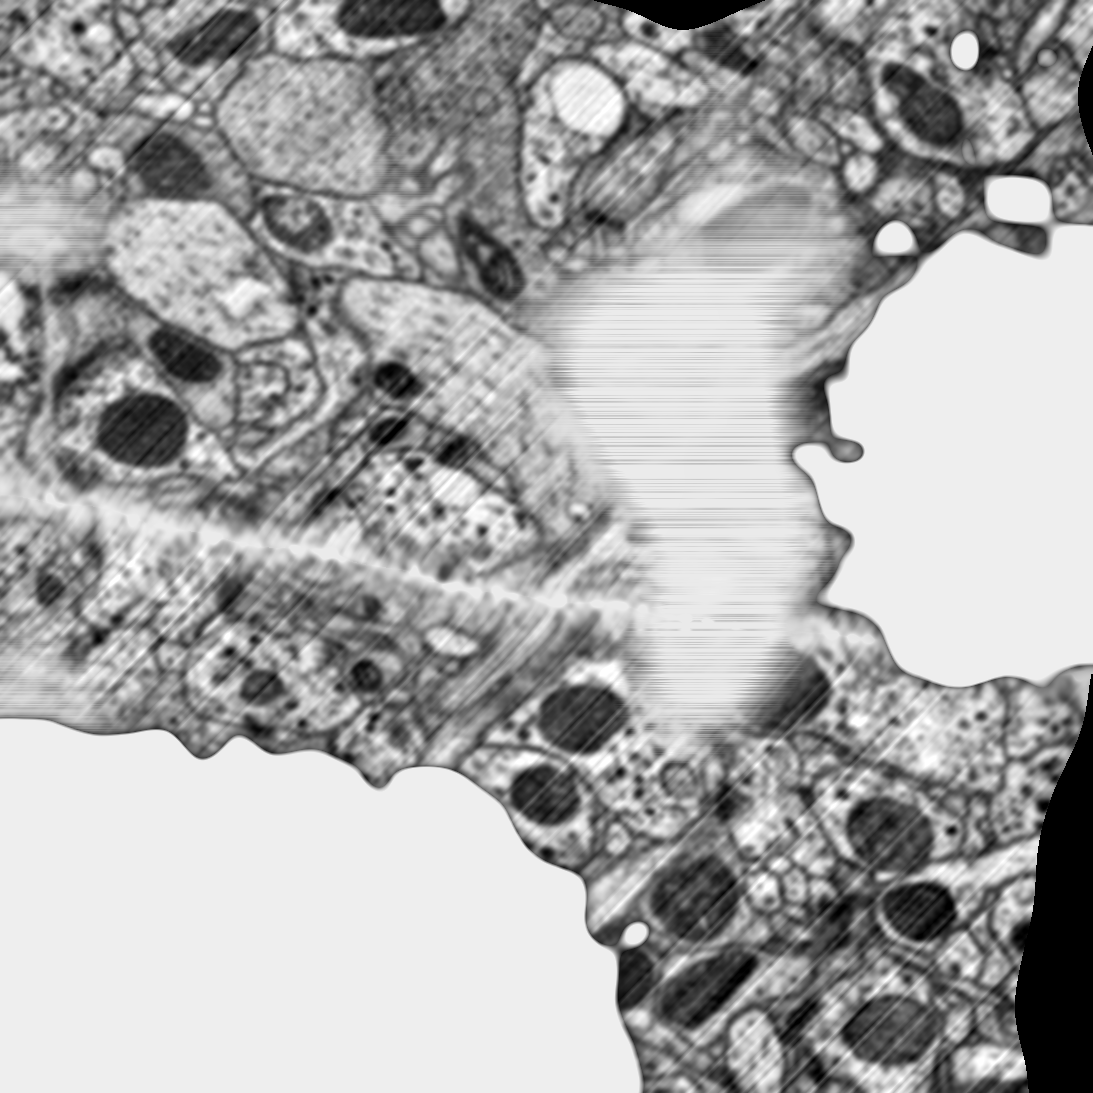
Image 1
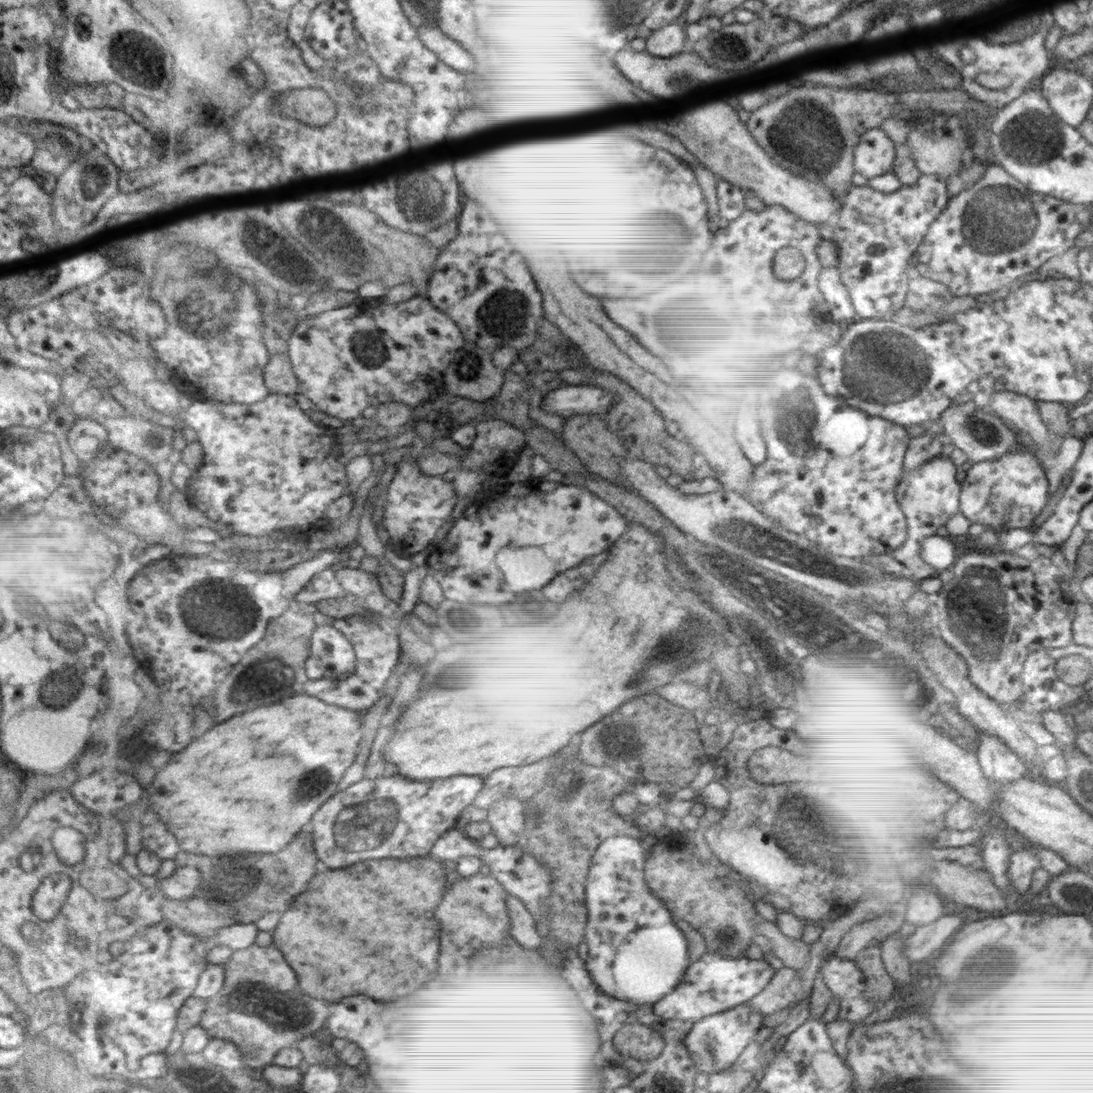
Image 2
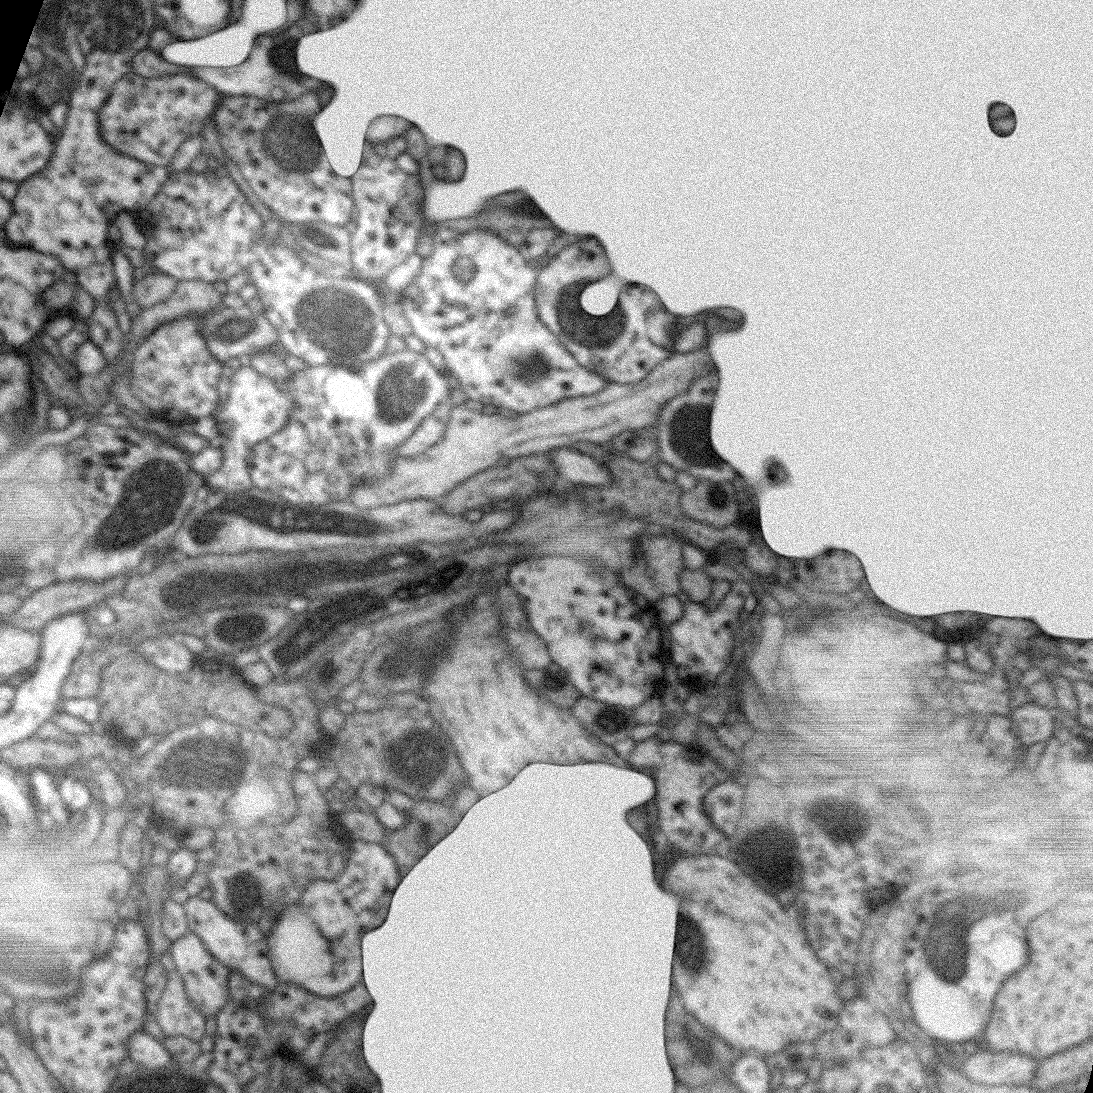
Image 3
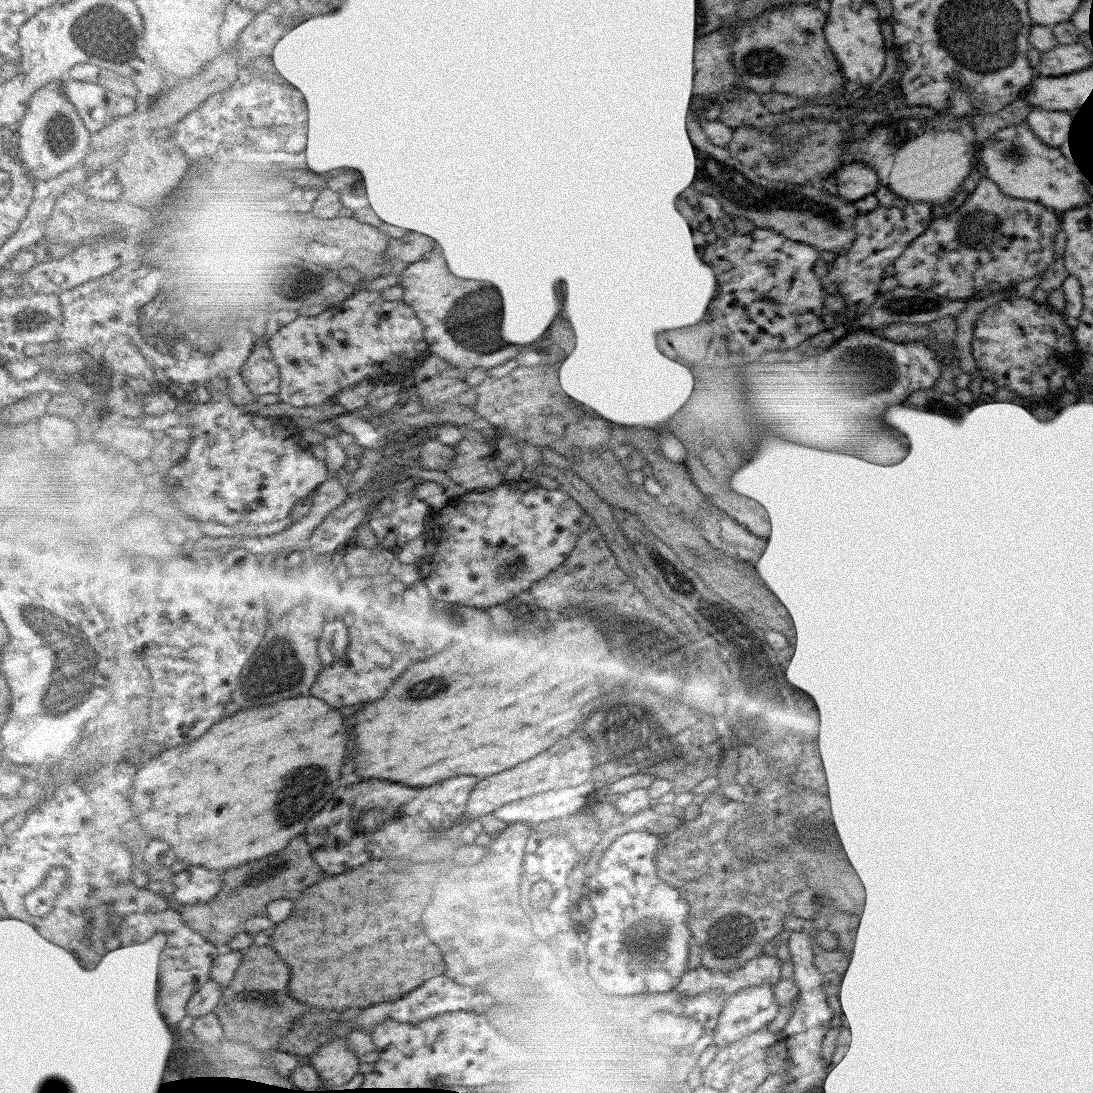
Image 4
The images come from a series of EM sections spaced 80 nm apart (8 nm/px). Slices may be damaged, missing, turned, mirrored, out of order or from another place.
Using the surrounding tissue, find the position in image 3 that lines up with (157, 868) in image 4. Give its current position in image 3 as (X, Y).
(788, 1077)

